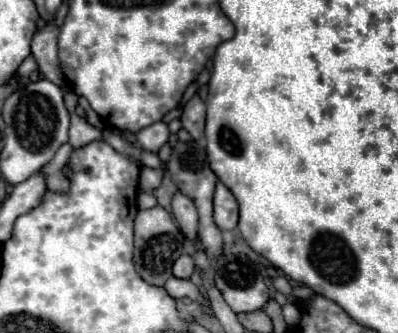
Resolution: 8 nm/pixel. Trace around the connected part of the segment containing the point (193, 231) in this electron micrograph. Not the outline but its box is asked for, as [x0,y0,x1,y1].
[173,192,197,242]

